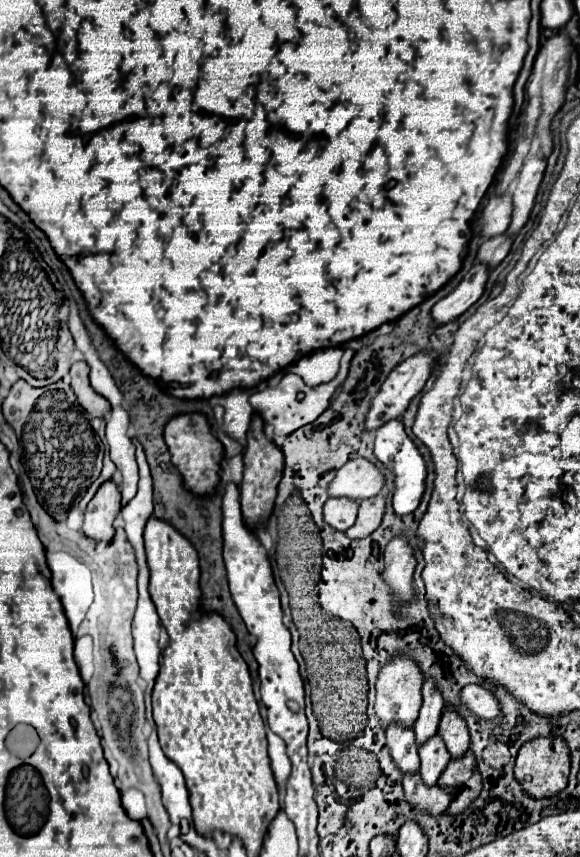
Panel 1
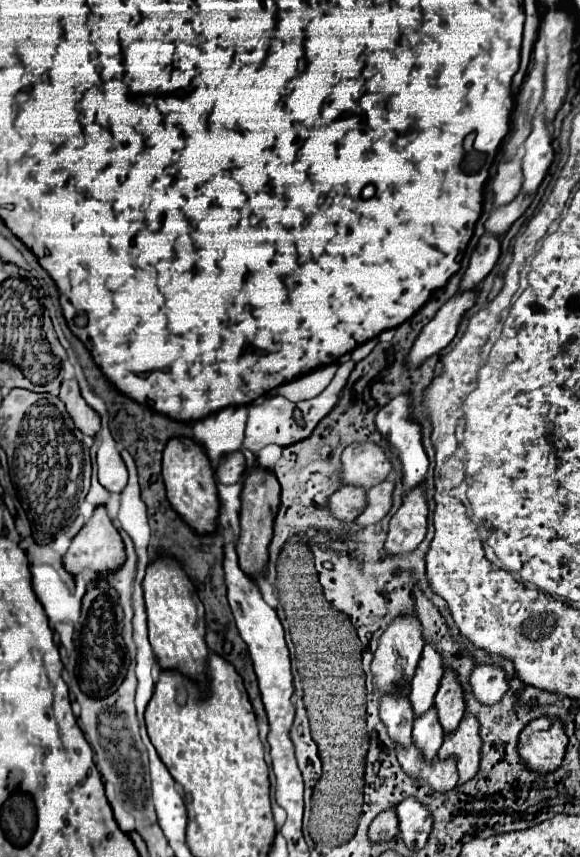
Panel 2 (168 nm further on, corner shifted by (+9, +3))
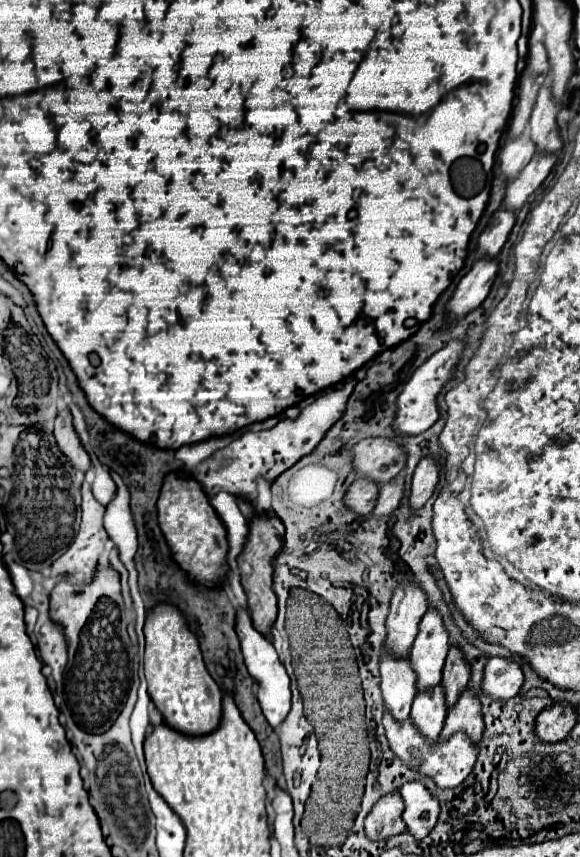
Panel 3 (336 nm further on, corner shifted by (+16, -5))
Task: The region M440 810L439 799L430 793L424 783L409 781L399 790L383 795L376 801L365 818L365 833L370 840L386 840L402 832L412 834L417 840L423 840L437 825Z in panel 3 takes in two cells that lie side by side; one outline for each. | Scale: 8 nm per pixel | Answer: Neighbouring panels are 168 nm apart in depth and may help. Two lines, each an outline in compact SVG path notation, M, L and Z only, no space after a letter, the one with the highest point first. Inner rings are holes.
M420 781L404 783L399 792L405 803L401 817L407 833L412 834L417 840L423 840L439 820L439 799Z
M399 790L383 795L376 801L364 821L367 838L370 840L386 840L399 833L407 832L401 817L405 803Z

